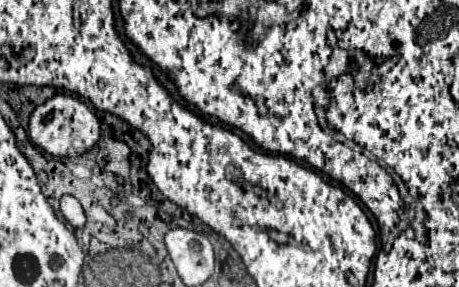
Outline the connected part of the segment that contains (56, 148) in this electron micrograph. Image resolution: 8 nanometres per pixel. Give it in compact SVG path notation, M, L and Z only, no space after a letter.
M58 93L32 111L30 121L28 121L28 135L36 147L40 147L42 151L46 151L50 155L76 157L76 155L82 155L84 151L92 149L94 143L100 139L100 121L88 109L86 103L82 103L80 99L76 99L72 95Z

